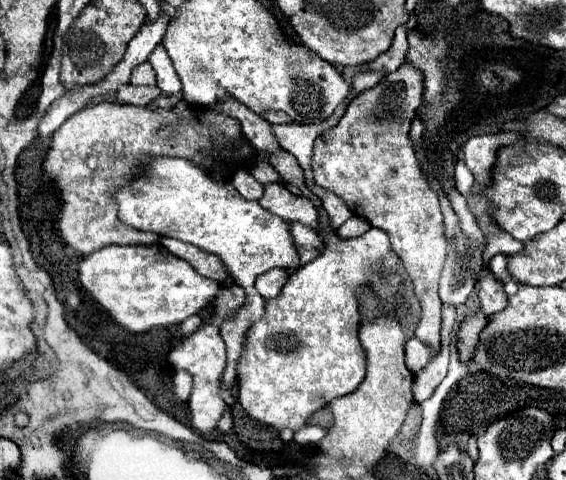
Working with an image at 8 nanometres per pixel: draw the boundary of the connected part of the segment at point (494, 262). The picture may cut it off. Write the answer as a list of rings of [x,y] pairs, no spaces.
[[[496,254],[491,258],[491,262],[489,262],[491,274],[493,274],[499,282],[503,282],[503,284],[511,280],[511,274],[509,274],[509,270],[507,270],[507,258],[509,258],[509,256],[505,256],[505,254]]]

